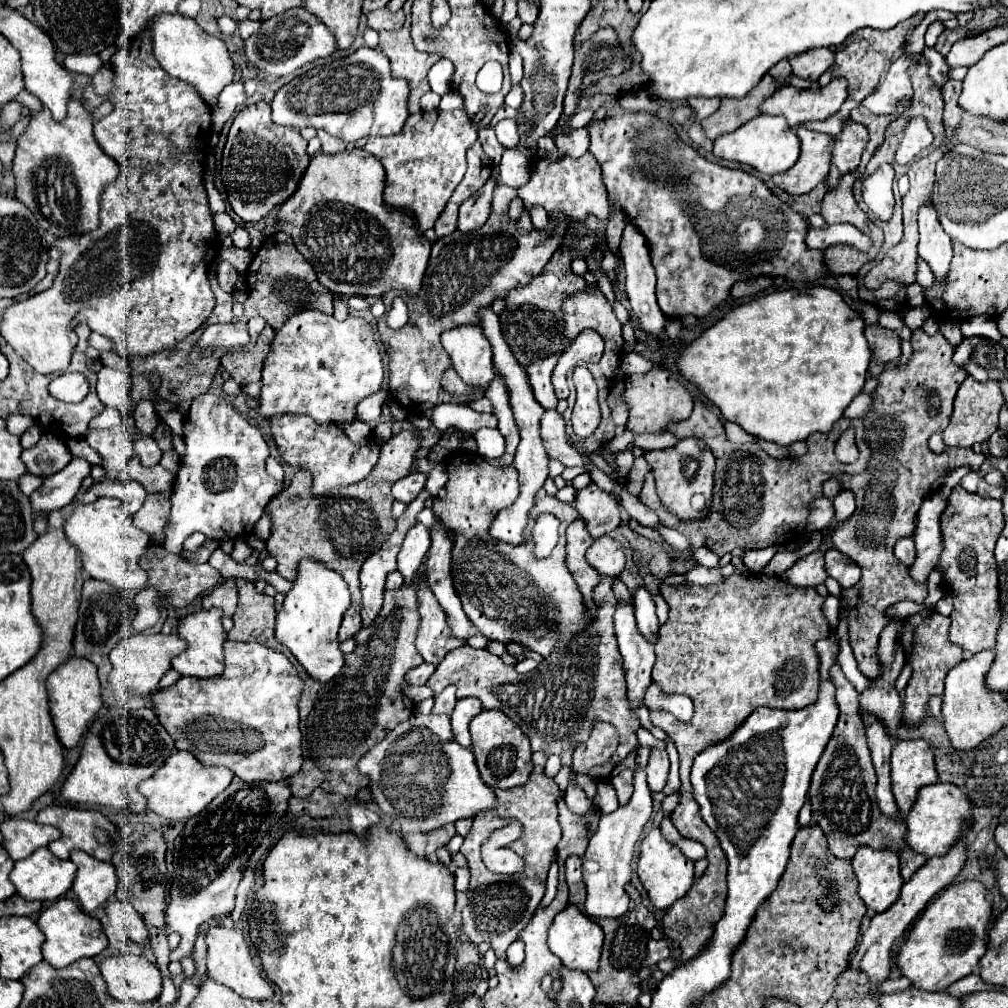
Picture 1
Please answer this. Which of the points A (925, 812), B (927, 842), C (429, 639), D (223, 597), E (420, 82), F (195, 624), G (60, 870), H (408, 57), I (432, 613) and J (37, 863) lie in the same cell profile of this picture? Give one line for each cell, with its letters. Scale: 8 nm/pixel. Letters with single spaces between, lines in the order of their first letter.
A B
C I
D
E H
F
G J

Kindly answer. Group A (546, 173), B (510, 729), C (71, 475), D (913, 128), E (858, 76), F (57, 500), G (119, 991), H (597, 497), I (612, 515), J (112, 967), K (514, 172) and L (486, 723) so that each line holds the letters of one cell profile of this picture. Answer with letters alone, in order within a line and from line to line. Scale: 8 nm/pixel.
A
B L
C F
D
E
G J
H I
K

